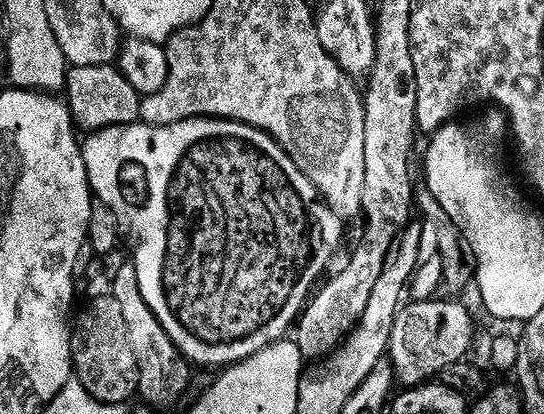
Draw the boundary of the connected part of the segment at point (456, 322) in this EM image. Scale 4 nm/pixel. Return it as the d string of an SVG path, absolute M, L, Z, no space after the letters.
M440 299L415 300L398 309L388 359L394 368L395 381L403 389L433 381L446 367L465 361L468 354L476 323L464 305Z

